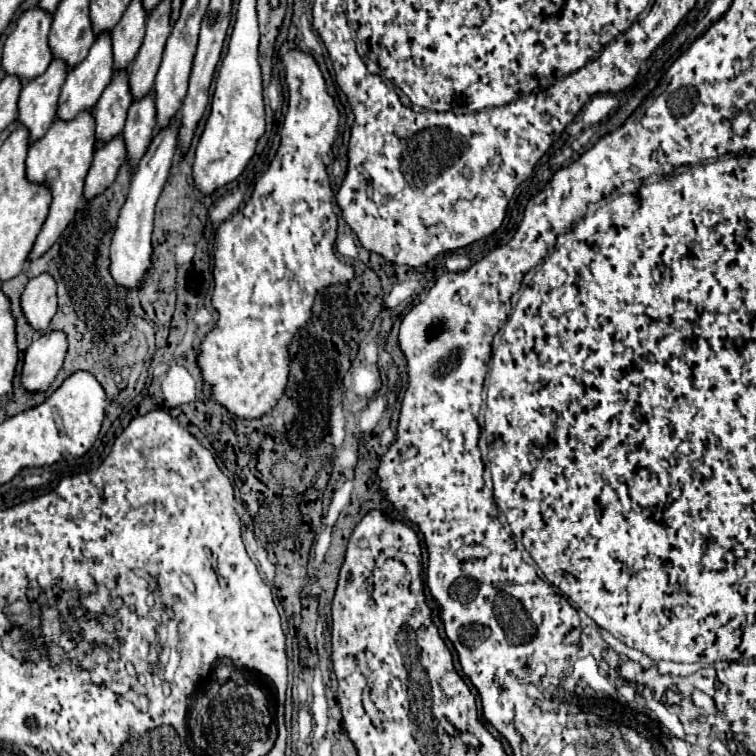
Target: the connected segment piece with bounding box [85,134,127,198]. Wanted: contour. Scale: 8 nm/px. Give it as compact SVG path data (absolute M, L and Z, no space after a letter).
M115 136L109 142L97 146L93 166L85 180L85 198L93 198L101 194L117 176L119 168L127 160L127 150L123 144L123 136Z

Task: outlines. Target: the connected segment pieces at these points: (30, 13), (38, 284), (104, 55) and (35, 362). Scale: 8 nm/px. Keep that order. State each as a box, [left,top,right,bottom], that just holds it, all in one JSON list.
[[3,6,53,80],[21,272,57,330],[57,32,113,120],[23,330,67,392]]

